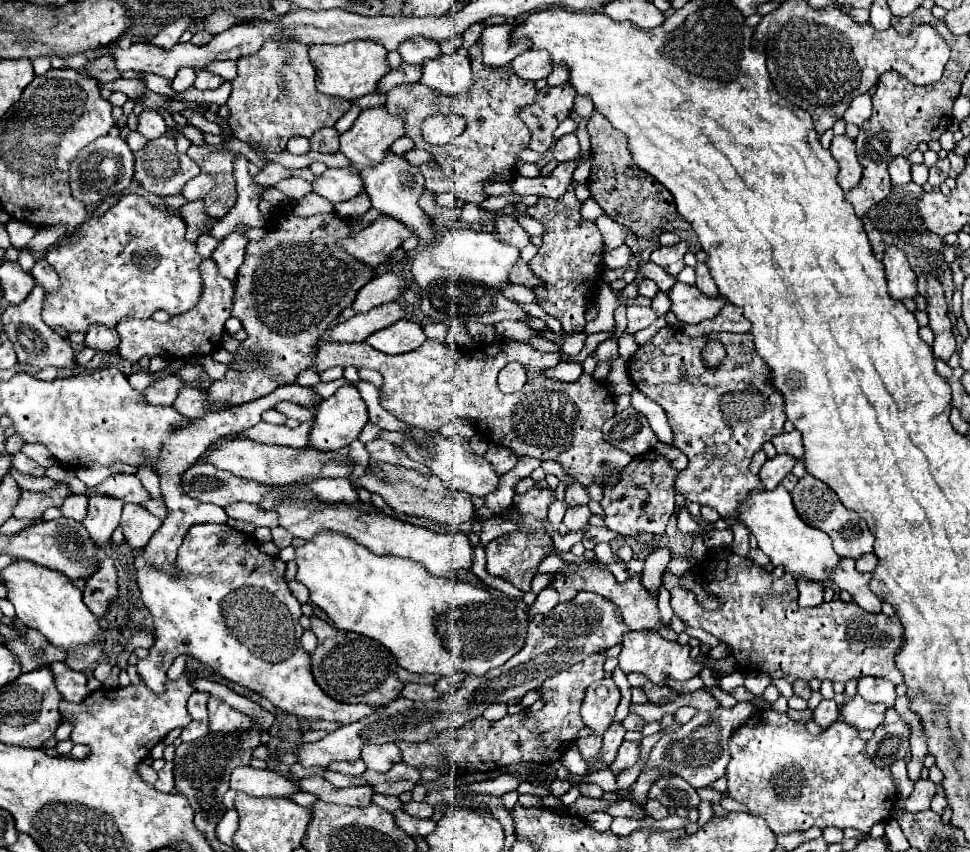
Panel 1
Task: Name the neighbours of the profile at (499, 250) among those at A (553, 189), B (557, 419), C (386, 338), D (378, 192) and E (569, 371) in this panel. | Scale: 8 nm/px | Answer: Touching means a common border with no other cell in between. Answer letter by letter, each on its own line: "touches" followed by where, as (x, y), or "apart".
A: apart
B: apart
C: apart
D: touches (432, 240)
E: apart

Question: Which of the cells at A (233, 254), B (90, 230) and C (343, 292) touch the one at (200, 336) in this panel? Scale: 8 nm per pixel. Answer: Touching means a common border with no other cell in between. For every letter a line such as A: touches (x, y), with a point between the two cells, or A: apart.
A: touches (219, 271)
B: touches (201, 292)
C: touches (232, 298)

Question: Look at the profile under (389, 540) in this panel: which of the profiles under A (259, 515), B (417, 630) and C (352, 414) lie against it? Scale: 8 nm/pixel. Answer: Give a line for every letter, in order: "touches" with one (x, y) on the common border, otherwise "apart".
A: touches (278, 515)
B: touches (378, 554)
C: apart

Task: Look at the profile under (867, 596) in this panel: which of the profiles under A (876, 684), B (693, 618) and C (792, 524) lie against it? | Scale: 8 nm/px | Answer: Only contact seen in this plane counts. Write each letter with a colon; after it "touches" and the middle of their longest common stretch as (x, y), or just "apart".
A: apart
B: touches (864, 608)
C: touches (832, 568)

